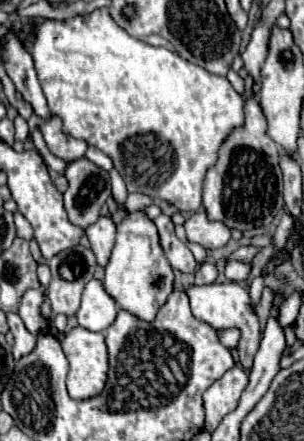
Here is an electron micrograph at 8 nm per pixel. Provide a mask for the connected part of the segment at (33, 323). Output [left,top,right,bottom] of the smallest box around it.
[18,287,52,335]

